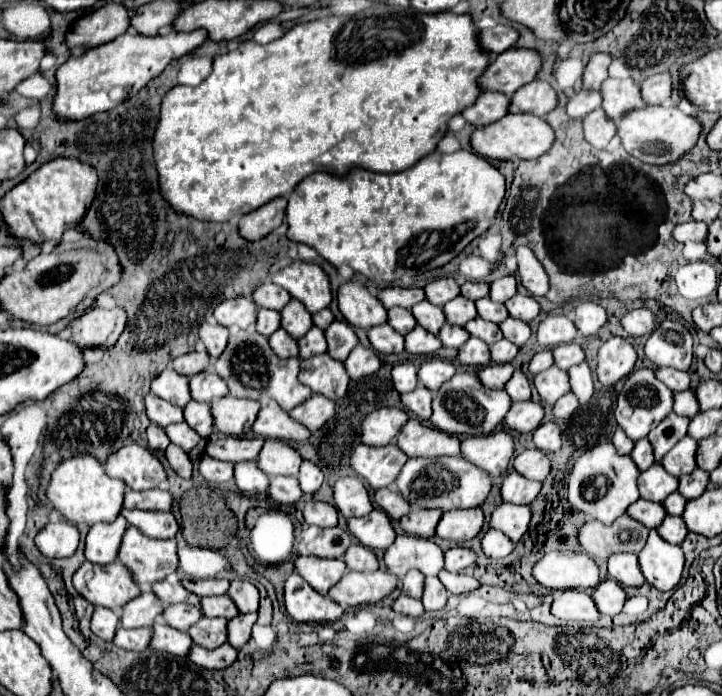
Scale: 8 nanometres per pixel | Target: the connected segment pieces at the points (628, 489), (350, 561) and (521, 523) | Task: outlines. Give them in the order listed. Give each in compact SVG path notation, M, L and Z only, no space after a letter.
M612 442L598 444L596 448L584 452L574 462L570 482L568 482L568 500L576 510L594 516L602 524L612 524L618 516L622 516L626 512L626 508L632 502L636 502L640 498L638 486L636 486L638 474L640 474L640 470L632 462L632 458L620 456L616 452L616 448L612 446Z
M352 544L344 552L344 562L346 562L348 570L356 570L356 572L378 570L378 558L376 558L376 554L370 548L364 548L362 544Z
M500 504L492 512L490 528L504 532L512 542L518 542L530 524L530 508L528 506L516 506L516 504Z

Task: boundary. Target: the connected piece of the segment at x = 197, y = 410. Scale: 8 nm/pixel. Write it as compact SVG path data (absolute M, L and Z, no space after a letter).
M190 400L184 408L184 420L192 430L198 432L200 438L208 438L214 430L214 418L212 418L208 404Z

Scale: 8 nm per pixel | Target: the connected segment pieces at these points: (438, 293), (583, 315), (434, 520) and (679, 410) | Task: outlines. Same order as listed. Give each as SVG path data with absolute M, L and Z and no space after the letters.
M440 278L440 280L426 284L424 292L426 292L428 302L432 302L436 306L444 306L446 302L450 302L452 298L456 298L460 294L460 286L456 284L454 278Z
M580 302L574 308L574 324L580 336L594 336L606 322L606 310L598 302Z
M416 508L400 518L400 528L412 536L432 538L440 516L442 516L440 510L418 510Z
M686 390L686 392L678 392L674 394L674 408L672 408L678 416L686 416L686 418L692 418L694 414L698 414L698 402L696 402L696 396L692 390Z

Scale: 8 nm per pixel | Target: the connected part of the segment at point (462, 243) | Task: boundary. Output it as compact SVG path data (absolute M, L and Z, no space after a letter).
M468 150L452 154L432 152L412 168L396 174L374 174L356 170L346 178L318 172L308 176L288 196L286 206L286 236L292 242L302 242L314 248L334 268L348 264L354 272L364 274L370 280L394 282L404 274L420 274L448 264L456 258L476 236L488 230L490 220L496 216L504 198L504 176L484 158Z

